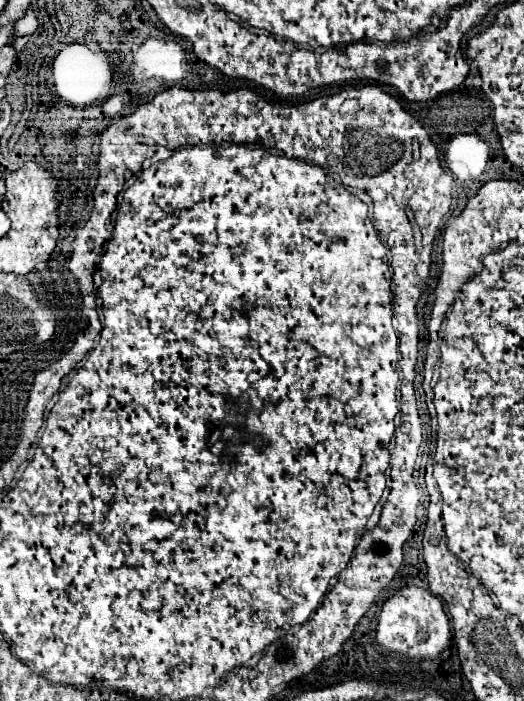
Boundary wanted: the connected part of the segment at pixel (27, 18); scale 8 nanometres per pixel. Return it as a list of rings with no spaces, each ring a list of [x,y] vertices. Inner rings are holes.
[[[28,5],[24,17],[20,21],[16,21],[16,37],[22,37],[24,31],[28,31],[28,35],[32,35],[38,27],[38,19],[36,19],[36,13],[32,9],[32,5]]]

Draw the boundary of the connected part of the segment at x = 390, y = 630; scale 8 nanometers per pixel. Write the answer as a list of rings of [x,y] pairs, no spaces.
[[[404,587],[384,603],[376,639],[382,647],[404,657],[436,657],[451,644],[452,633],[448,615],[436,595],[420,587]]]

